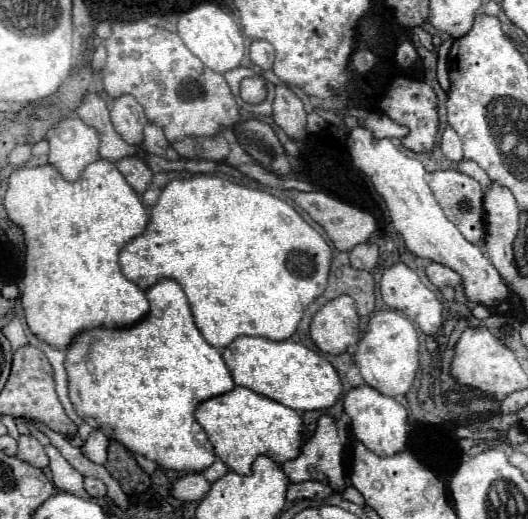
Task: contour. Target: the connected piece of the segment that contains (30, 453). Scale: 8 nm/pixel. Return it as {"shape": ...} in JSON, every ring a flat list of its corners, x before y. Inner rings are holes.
{"shape":[[35,436,19,438,17,458,21,458,23,462,27,462,31,466,37,466,37,468,45,468,45,462,47,462,47,454,43,452,43,446,37,442]]}

